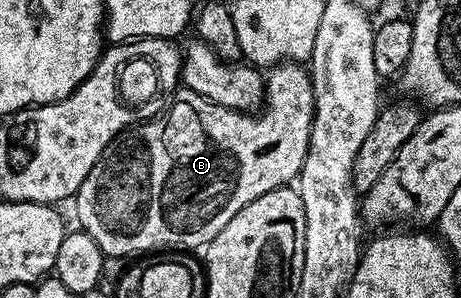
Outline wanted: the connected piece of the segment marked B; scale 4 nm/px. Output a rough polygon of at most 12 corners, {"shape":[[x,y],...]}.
{"shape":[[301,62],[260,113],[190,93],[107,145],[76,196],[103,256],[205,248],[297,180]]}

